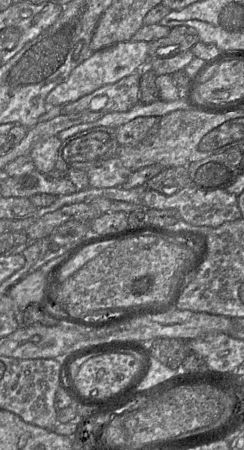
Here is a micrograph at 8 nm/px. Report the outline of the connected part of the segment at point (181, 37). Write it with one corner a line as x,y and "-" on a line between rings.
175,26
161,39
148,42
149,59
168,58
191,50
200,41
195,29

